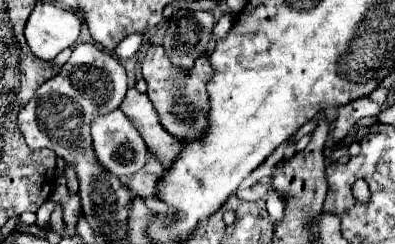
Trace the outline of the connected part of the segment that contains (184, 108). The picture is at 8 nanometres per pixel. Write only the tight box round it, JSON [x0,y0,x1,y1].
[142,45,212,139]

